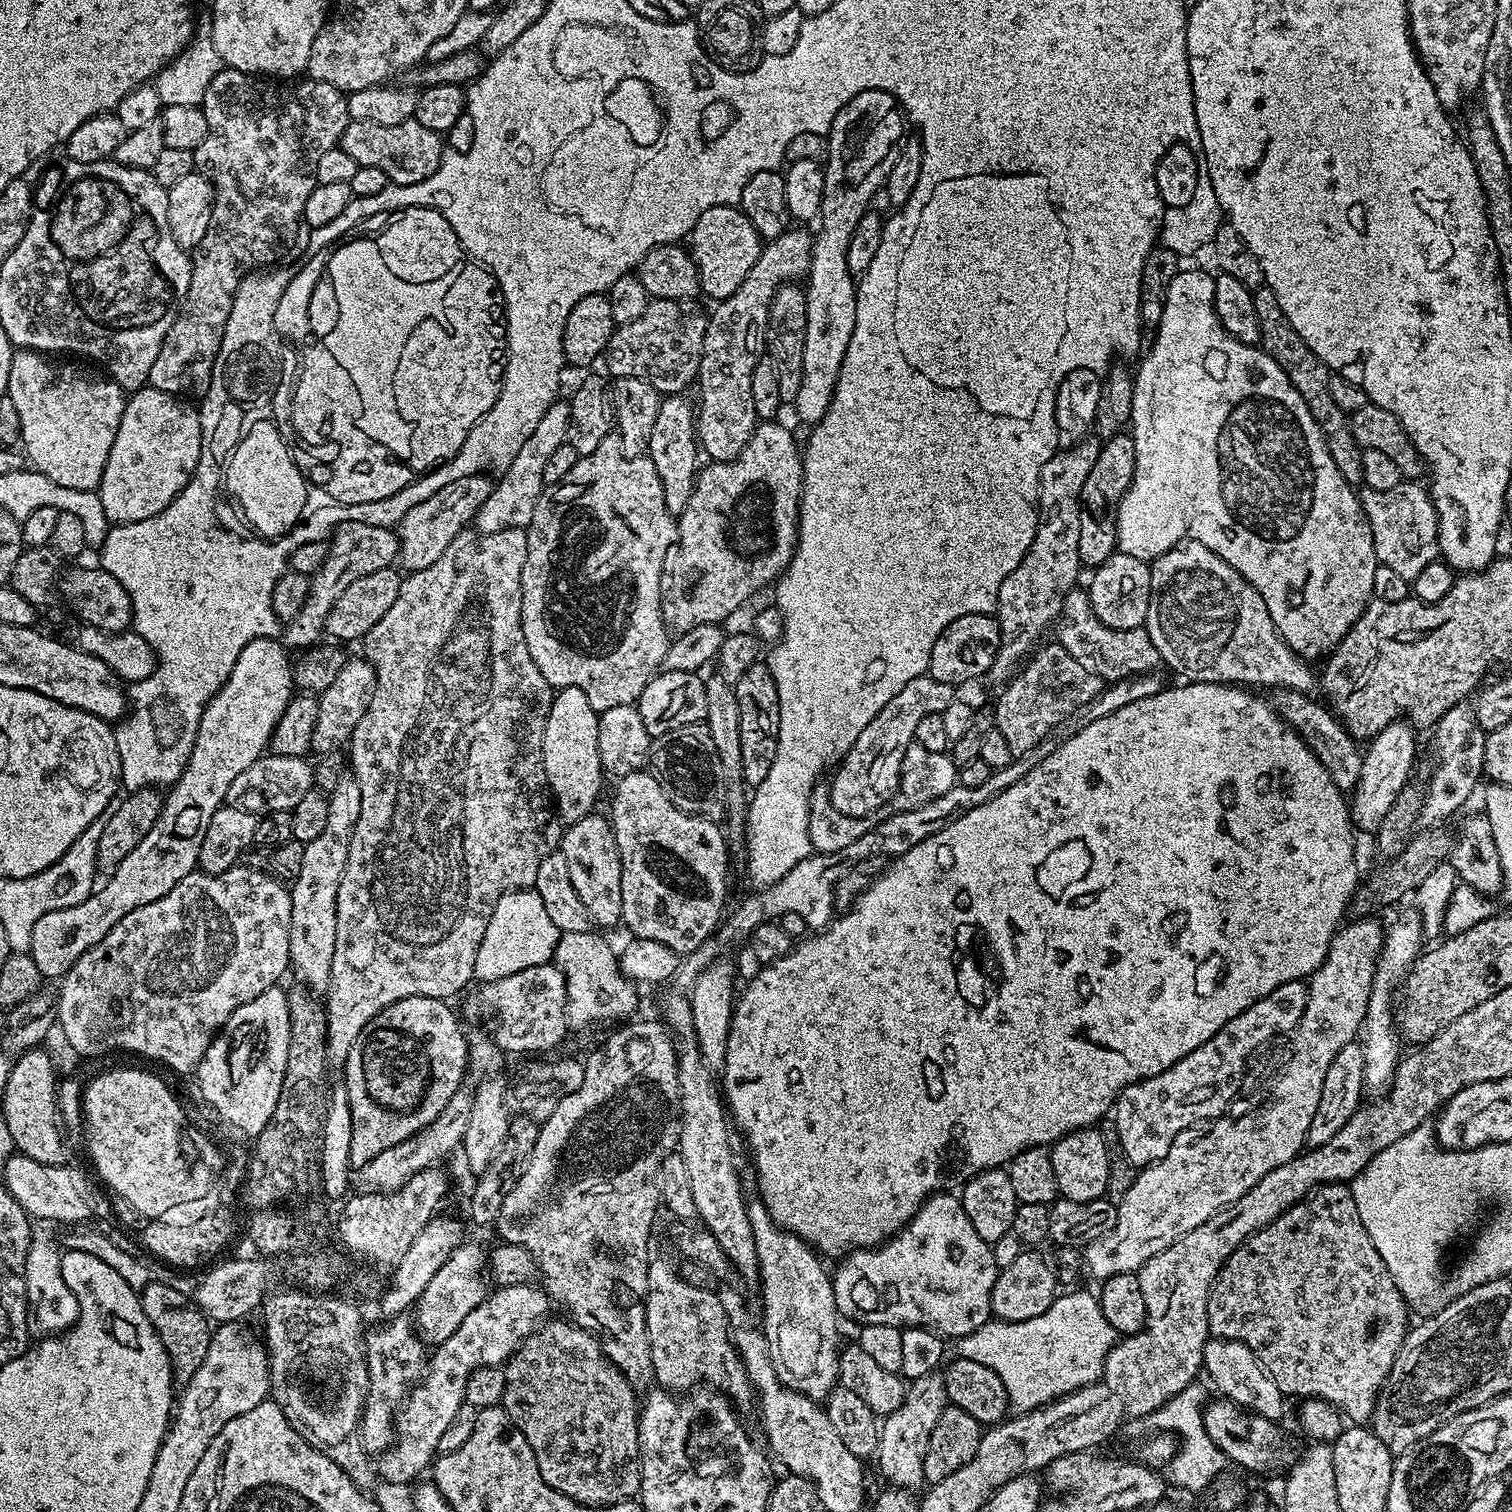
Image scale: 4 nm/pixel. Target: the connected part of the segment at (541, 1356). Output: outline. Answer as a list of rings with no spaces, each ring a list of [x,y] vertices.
[[[552,1320],[541,1323],[535,1332],[520,1343],[520,1349],[516,1351],[503,1365],[506,1384],[504,1386],[504,1398],[502,1406],[510,1414],[514,1426],[522,1430],[522,1438],[530,1442],[530,1450],[534,1450],[534,1458],[538,1462],[538,1470],[542,1478],[553,1488],[562,1494],[569,1496],[574,1502],[590,1506],[594,1510],[603,1510],[606,1506],[617,1504],[623,1500],[631,1500],[640,1495],[640,1435],[638,1426],[640,1418],[638,1415],[638,1392],[632,1387],[627,1378],[621,1376],[620,1371],[609,1362],[600,1348],[600,1341],[587,1332],[586,1329],[564,1320]]]

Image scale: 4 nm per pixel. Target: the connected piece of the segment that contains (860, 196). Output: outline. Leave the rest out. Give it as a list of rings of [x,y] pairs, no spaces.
[[[871,88],[846,102],[832,123],[828,132],[828,161],[823,161],[824,185],[822,186],[822,206],[818,217],[820,229],[814,232],[812,241],[812,261],[806,277],[806,334],[802,350],[802,386],[798,386],[798,394],[794,401],[796,412],[814,426],[828,412],[832,395],[838,382],[838,374],[842,370],[842,358],[846,358],[846,346],[850,346],[850,334],[854,334],[854,314],[856,313],[856,286],[852,271],[846,266],[846,246],[850,246],[850,234],[854,234],[854,226],[869,211],[872,199],[883,189],[886,178],[890,174],[890,166],[894,166],[894,158],[905,139],[904,124],[906,117],[903,108],[886,90]]]

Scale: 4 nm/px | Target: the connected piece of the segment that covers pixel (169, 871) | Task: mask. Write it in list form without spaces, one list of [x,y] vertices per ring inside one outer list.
[[[276,638],[254,639],[243,647],[236,659],[230,678],[205,704],[191,757],[188,759],[183,774],[167,791],[163,810],[159,812],[150,832],[105,879],[107,882],[104,886],[102,884],[78,906],[51,911],[42,915],[35,922],[28,953],[34,958],[34,964],[38,967],[43,979],[61,979],[76,964],[78,958],[86,950],[97,945],[126,914],[164,897],[186,874],[197,869],[202,841],[212,817],[227,801],[229,788],[233,785],[235,778],[238,778],[238,775],[242,774],[243,770],[246,770],[258,757],[265,755],[271,743],[273,730],[293,698],[296,690],[294,660],[293,657],[288,656],[291,656],[289,649],[285,648],[283,643]]]

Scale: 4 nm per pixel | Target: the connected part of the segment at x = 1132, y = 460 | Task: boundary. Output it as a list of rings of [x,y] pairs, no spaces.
[[[1127,431],[1103,441],[1098,454],[1098,462],[1090,469],[1086,478],[1086,486],[1082,486],[1080,495],[1080,525],[1078,526],[1078,554],[1081,565],[1095,570],[1106,558],[1117,551],[1116,547],[1116,515],[1120,499],[1126,494],[1136,469],[1136,451],[1131,435]]]

